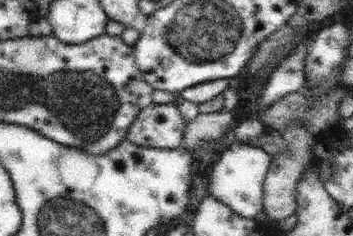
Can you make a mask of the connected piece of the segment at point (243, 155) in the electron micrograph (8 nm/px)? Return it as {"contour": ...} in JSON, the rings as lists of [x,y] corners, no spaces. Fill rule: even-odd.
{"contour":[[[234,142],[222,152],[220,159],[214,165],[208,193],[214,194],[216,200],[222,201],[238,215],[255,219],[264,212],[263,183],[271,164],[272,156],[258,145],[241,145]]]}

